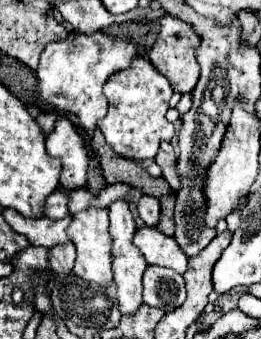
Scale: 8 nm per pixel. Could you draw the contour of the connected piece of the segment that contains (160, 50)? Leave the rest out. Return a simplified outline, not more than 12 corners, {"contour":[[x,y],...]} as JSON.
{"contour":[[164,16],[148,58],[174,92],[200,76],[192,26]]}

